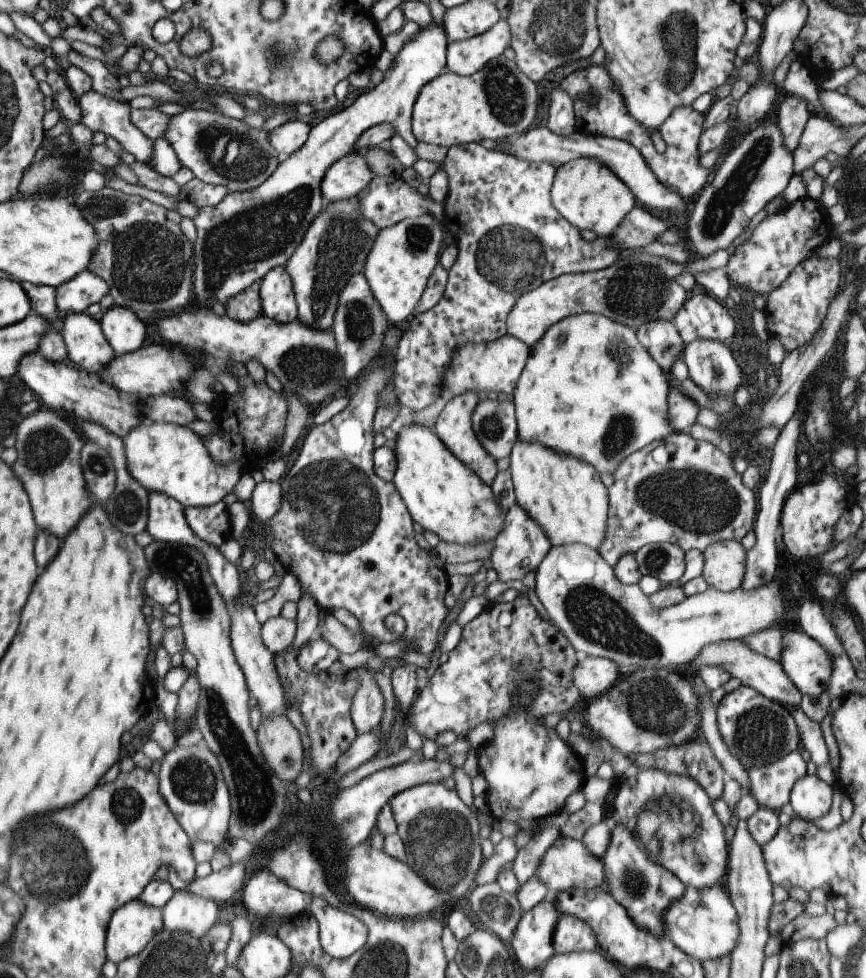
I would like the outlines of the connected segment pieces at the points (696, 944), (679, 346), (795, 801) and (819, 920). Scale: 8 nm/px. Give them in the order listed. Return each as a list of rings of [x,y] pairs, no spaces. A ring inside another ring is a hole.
[[[714,885],[702,890],[686,887],[684,896],[676,900],[664,916],[665,936],[680,950],[701,962],[731,956],[732,950],[738,944],[738,936],[740,936],[738,912],[728,892],[722,887]]]
[[[668,320],[644,322],[638,326],[635,333],[638,342],[648,350],[662,372],[670,377],[672,366],[676,360],[682,358],[685,347],[674,323]]]
[[[806,775],[792,787],[789,802],[796,817],[813,821],[828,814],[833,794],[833,783],[820,780],[818,775]]]
[[[803,911],[786,925],[780,936],[784,943],[802,939],[825,939],[828,932],[836,926],[838,924],[832,914],[824,912],[823,915],[812,916]]]

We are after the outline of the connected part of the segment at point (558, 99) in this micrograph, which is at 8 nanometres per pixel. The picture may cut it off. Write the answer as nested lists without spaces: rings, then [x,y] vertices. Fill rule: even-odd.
[[[556,87],[551,92],[551,104],[549,108],[549,116],[546,126],[560,136],[572,136],[572,134],[580,131],[576,127],[576,116],[573,107],[573,98]]]

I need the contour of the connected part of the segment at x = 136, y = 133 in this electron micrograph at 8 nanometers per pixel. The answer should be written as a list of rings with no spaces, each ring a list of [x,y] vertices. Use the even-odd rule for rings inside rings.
[[[90,89],[90,92],[86,92],[78,101],[82,109],[82,120],[80,120],[80,123],[90,128],[93,133],[98,131],[104,132],[107,136],[113,136],[124,149],[134,156],[136,161],[150,166],[148,160],[152,156],[152,144],[154,144],[154,140],[148,138],[142,130],[138,130],[132,124],[129,101],[120,102],[116,98],[102,96],[102,94],[98,94],[98,92],[94,92],[92,89]]]

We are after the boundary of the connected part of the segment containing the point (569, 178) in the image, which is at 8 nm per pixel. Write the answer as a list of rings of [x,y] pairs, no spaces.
[[[578,158],[558,166],[551,188],[551,201],[572,226],[581,230],[594,230],[597,236],[612,236],[636,205],[632,190],[606,166],[592,158]]]

